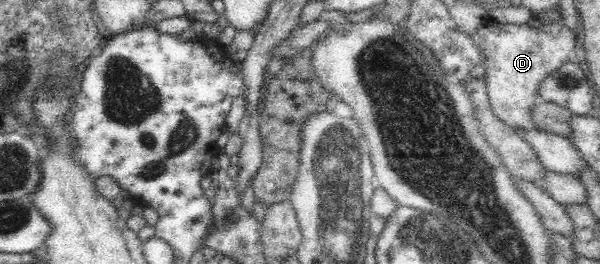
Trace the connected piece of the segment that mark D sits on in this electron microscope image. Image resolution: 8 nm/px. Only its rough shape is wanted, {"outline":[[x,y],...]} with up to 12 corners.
{"outline":[[487,20],[471,37],[493,113],[539,130],[547,76],[573,59],[563,23]]}

